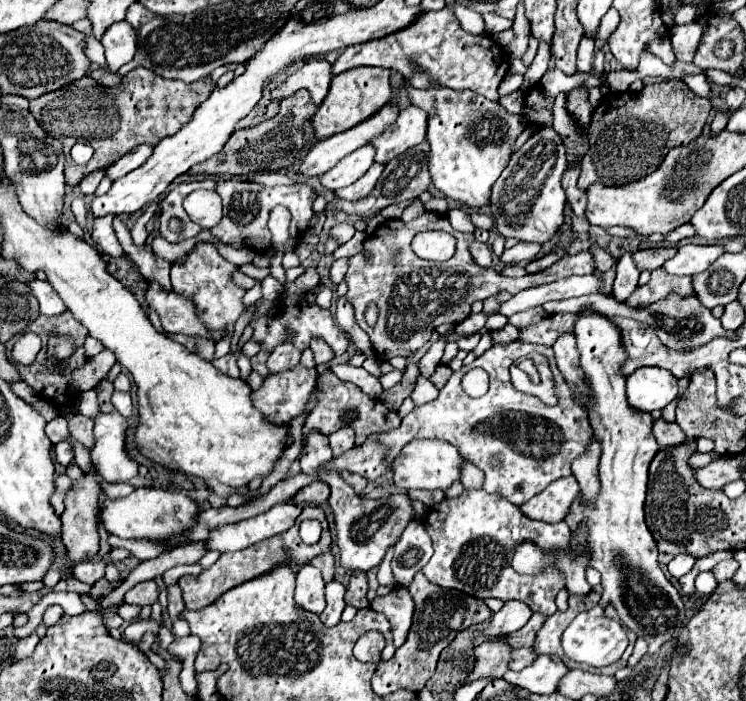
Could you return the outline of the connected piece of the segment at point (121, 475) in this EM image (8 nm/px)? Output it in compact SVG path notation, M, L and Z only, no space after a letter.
M117 412L97 414L95 422L95 448L91 450L93 464L107 482L129 482L137 476L137 464L125 452L127 420Z

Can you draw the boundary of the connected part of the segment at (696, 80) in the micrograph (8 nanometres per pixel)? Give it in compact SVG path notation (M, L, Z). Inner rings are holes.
M704 74L685 75L681 80L699 96L709 96L711 94L711 86L709 86Z

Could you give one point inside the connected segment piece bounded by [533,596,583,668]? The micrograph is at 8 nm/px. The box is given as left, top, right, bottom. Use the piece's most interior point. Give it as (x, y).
(547, 642)

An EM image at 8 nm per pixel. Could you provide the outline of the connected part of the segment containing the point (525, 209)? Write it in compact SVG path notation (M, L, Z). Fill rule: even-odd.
M543 128L537 132L537 136L531 136L509 160L507 168L501 172L497 182L491 190L491 218L495 220L495 230L503 238L517 238L521 242L537 242L545 244L551 240L559 228L565 224L565 192L561 188L561 174L567 168L567 148L561 142L561 136L553 128Z

